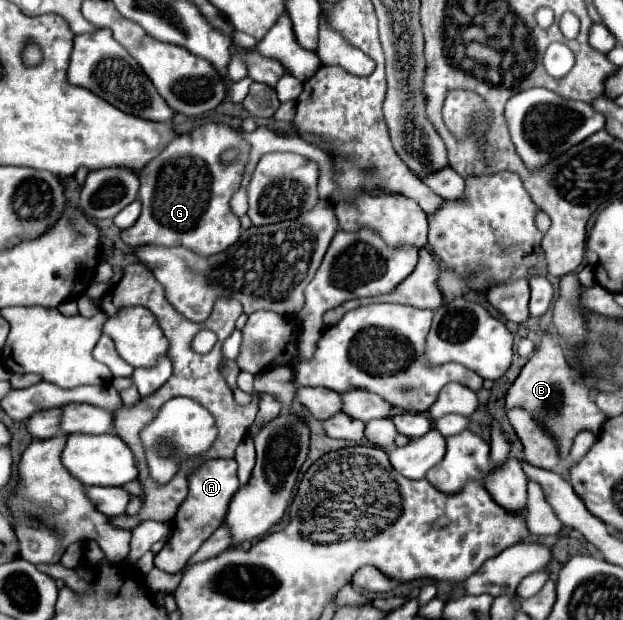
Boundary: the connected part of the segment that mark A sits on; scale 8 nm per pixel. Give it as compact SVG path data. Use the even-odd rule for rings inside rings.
M212 459L200 465L190 475L190 493L184 499L184 503L178 507L178 513L174 517L174 537L168 541L168 545L156 553L154 565L166 573L180 573L188 559L200 549L200 545L224 523L224 517L228 513L230 499L238 491L240 483L236 477L236 461L234 459Z

